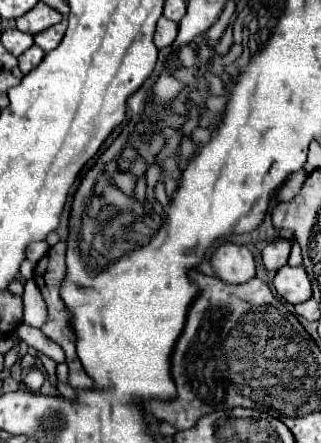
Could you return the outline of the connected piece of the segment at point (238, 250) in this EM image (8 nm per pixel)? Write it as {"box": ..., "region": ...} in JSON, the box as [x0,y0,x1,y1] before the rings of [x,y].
{"box":[212,243,256,283],"region":[[[222,243],[214,253],[212,253],[212,269],[214,273],[226,281],[226,283],[246,283],[248,279],[254,277],[256,265],[252,253],[244,245],[236,243]]]}

